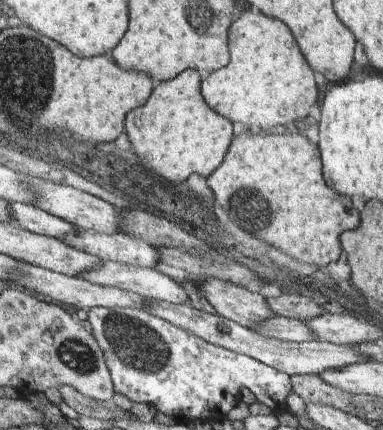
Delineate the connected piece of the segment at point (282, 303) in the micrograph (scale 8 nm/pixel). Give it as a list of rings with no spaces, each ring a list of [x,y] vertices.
[[[302,294],[272,295],[266,299],[269,308],[276,316],[286,316],[297,320],[311,320],[313,317],[326,311],[311,298],[302,296]]]

